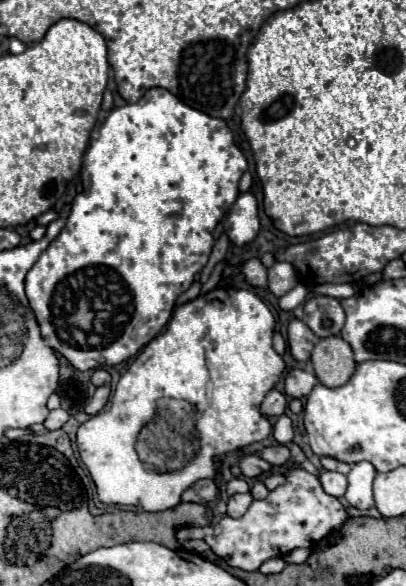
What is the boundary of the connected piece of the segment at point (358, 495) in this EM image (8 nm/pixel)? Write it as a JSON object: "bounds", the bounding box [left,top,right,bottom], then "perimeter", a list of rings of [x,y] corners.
{"bounds":[344,462,376,510],"perimeter":[[[358,462],[352,466],[348,478],[348,490],[344,498],[350,506],[358,510],[368,510],[374,506],[374,492],[372,482],[376,478],[376,468],[370,462]]]}

